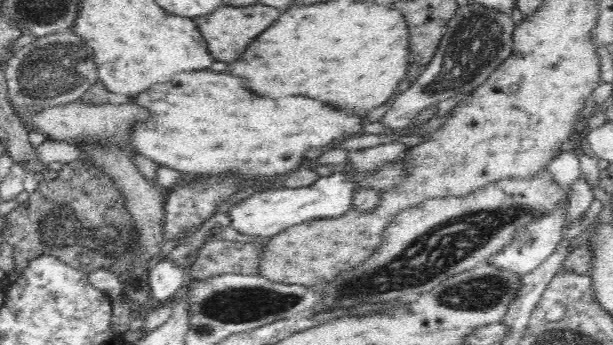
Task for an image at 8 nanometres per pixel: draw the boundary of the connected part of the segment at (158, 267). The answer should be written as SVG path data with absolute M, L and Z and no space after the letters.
M163 258L149 271L148 276L151 294L160 304L181 295L188 280L187 271L176 266L174 261Z

